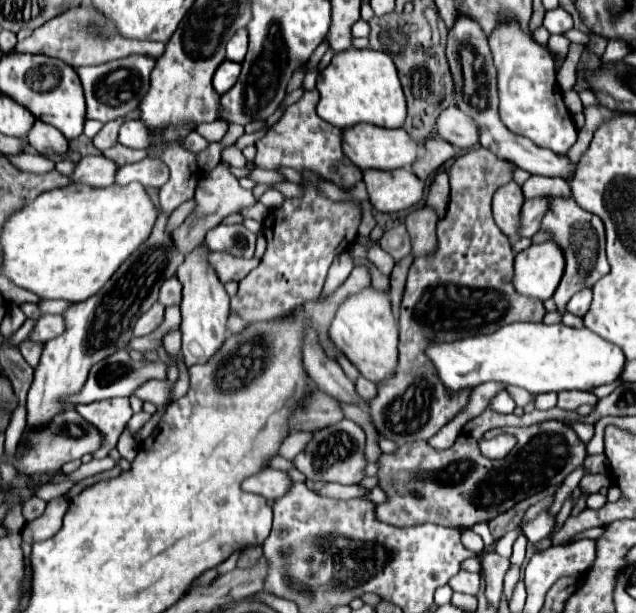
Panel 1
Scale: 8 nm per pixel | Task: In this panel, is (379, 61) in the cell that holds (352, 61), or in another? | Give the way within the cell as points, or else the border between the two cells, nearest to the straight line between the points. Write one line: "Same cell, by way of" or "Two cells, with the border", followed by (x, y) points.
Same cell, by way of (366, 61)

